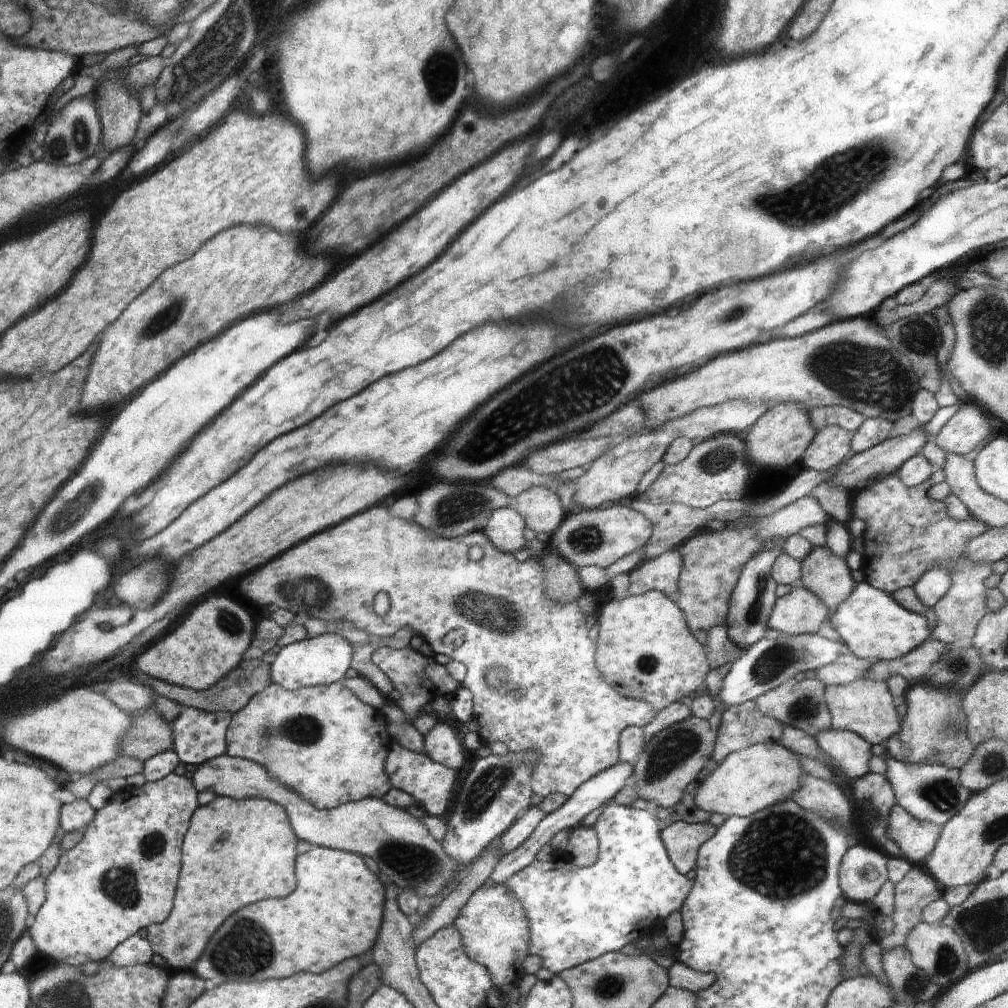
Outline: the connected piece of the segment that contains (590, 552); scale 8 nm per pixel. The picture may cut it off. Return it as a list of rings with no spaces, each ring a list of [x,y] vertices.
[[[620,502],[603,510],[575,509],[567,513],[560,529],[551,535],[548,545],[577,569],[588,566],[606,569],[622,556],[628,556],[645,546],[653,535],[651,520],[634,510],[628,502]]]

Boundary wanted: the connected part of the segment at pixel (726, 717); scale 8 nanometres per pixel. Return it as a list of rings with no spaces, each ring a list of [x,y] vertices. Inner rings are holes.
[[[754,701],[727,706],[722,713],[711,759],[719,765],[732,753],[743,748],[768,743],[780,743],[784,725],[759,710]]]

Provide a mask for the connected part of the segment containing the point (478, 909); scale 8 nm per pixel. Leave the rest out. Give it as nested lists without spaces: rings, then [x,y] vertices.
[[[489,879],[482,884],[466,902],[461,914],[453,922],[463,938],[464,950],[491,974],[492,982],[503,990],[507,985],[516,985],[525,975],[522,964],[527,956],[532,930],[528,924],[528,914],[516,900],[506,884],[492,884]]]

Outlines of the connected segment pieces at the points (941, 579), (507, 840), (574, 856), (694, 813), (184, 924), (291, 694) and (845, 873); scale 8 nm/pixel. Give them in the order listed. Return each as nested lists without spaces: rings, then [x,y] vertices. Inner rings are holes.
[[[934,566],[920,580],[913,583],[916,596],[927,608],[934,609],[938,600],[945,596],[952,582],[952,570],[946,566]]]
[[[531,806],[527,813],[523,817],[520,817],[515,824],[507,830],[506,833],[500,838],[502,842],[502,848],[506,850],[506,853],[516,850],[518,846],[528,841],[528,838],[532,837],[532,834],[538,828],[540,821],[546,818],[545,812],[537,806]]]
[[[583,824],[569,831],[568,843],[564,850],[571,858],[572,864],[586,868],[588,864],[598,862],[599,842],[593,827]]]
[[[700,774],[697,780],[684,791],[682,800],[672,806],[672,808],[653,807],[653,813],[658,820],[664,822],[666,826],[670,826],[679,820],[687,823],[709,822],[712,812],[706,812],[706,810],[702,810],[702,808],[698,808],[698,806],[694,804],[696,790],[700,788],[700,784],[704,782],[704,779],[705,774]]]
[[[220,796],[212,804],[202,806],[192,822],[188,842],[184,844],[184,878],[180,882],[180,894],[176,900],[176,914],[160,926],[150,928],[150,942],[156,954],[164,957],[177,972],[190,971],[197,966],[204,950],[208,948],[212,936],[224,926],[224,922],[236,914],[246,904],[264,900],[264,898],[286,898],[296,888],[294,862],[298,856],[296,836],[290,828],[284,808],[276,802],[260,798],[234,800],[232,797]]]
[[[343,682],[308,686],[294,691],[284,690],[284,687],[271,683],[233,714],[228,732],[228,755],[264,766],[272,780],[288,786],[306,802],[311,802],[312,806],[333,809],[368,797],[382,799],[392,787],[384,770],[384,762],[393,743],[380,709],[360,701]]]
[[[850,844],[840,862],[840,888],[846,901],[870,905],[888,880],[887,857],[881,848]]]

